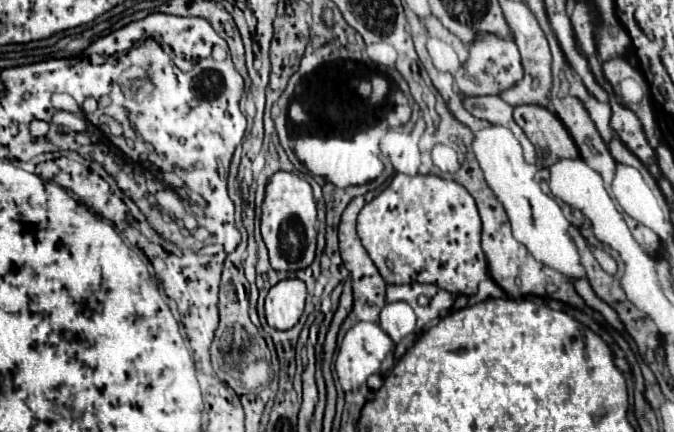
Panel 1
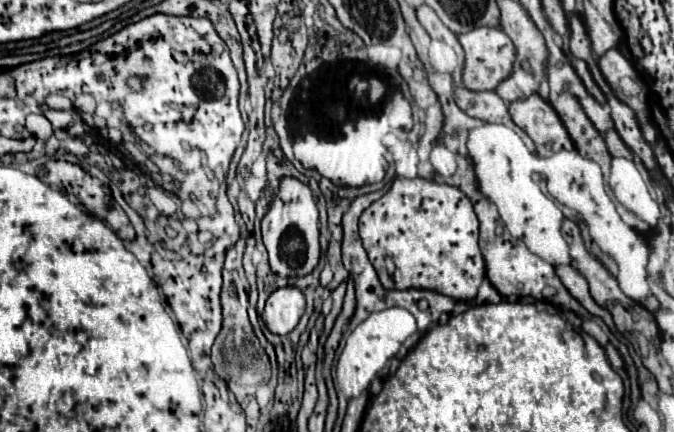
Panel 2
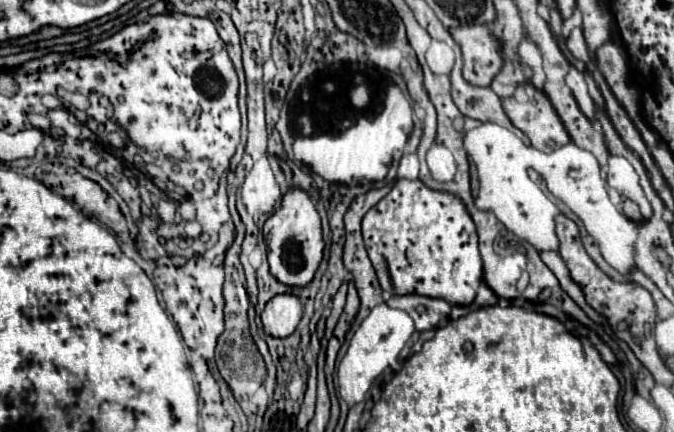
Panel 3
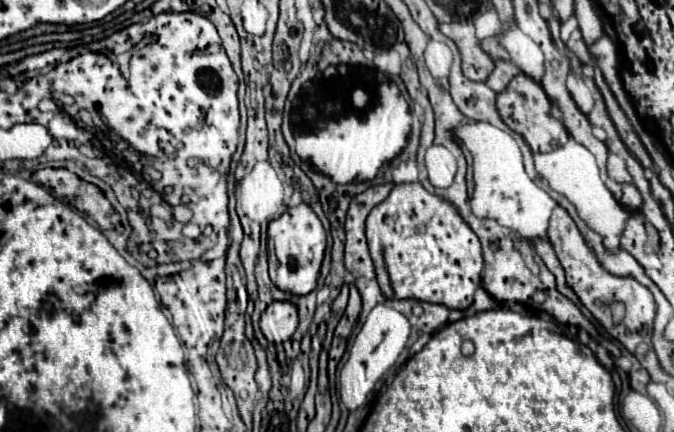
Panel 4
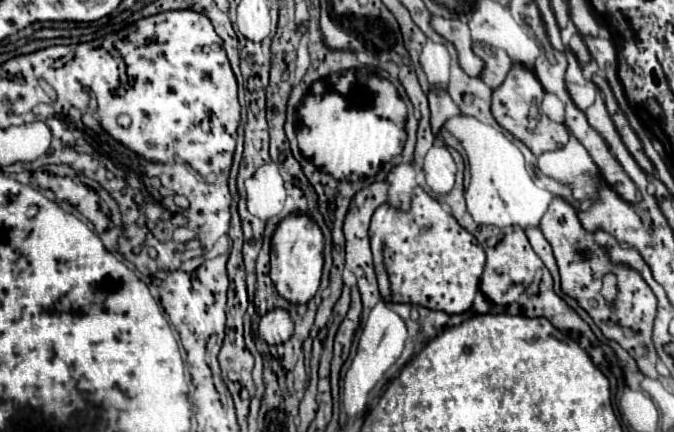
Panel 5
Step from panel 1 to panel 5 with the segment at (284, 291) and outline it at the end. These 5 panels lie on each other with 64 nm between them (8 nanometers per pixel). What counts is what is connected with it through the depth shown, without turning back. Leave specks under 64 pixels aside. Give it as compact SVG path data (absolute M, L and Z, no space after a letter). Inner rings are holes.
M280 308L264 314L258 324L258 336L270 346L284 344L292 336L292 330L294 330L294 326L292 326L288 312L280 310Z

